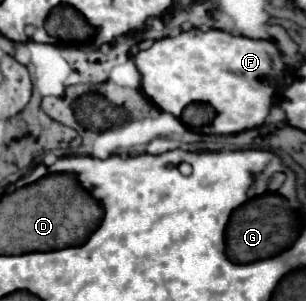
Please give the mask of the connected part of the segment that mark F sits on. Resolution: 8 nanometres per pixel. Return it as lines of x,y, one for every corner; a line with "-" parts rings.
190,30
180,32
178,36
166,36
156,40
150,48
138,50
134,54
134,64
142,78
144,96
162,112
180,116
182,110
192,102
210,104
216,110
214,120
200,128
204,134
236,134
254,126
260,126
272,108
272,96
276,90
276,78
286,70
278,48
270,40
252,40
244,36
232,36
222,30

